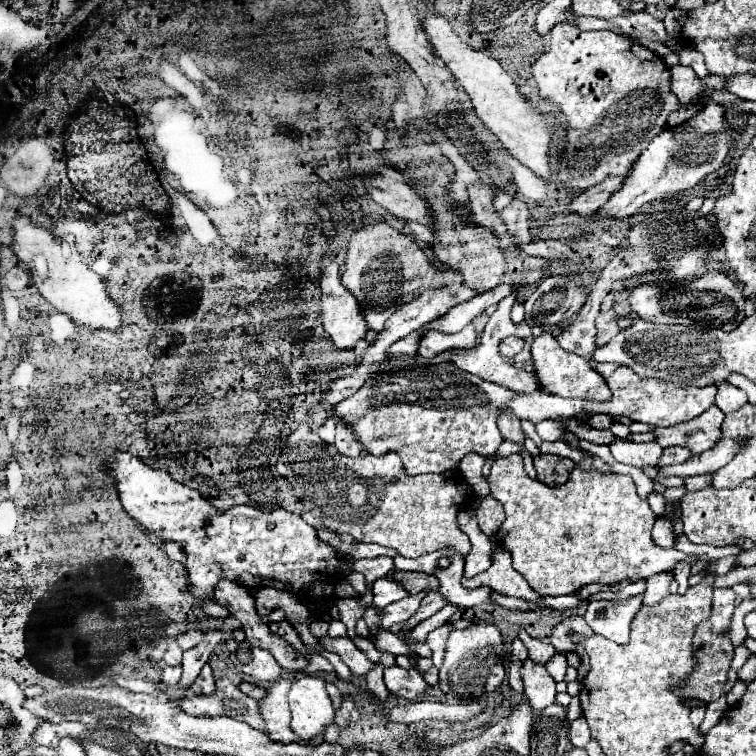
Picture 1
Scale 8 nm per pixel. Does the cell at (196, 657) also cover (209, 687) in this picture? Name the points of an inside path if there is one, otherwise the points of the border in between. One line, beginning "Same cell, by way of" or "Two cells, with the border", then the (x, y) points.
Two cells, with the border (190, 691), (191, 686), (194, 684), (194, 681), (198, 678), (200, 671), (202, 671), (202, 667), (204, 667), (204, 665), (208, 663)

